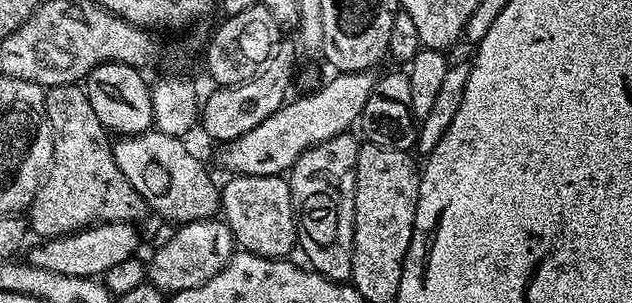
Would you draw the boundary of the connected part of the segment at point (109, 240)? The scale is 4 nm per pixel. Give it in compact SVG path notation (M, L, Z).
M111 222L97 224L83 229L81 232L71 232L68 236L53 236L42 242L30 245L26 253L26 263L39 266L41 270L53 270L56 274L69 274L73 278L106 277L113 266L125 262L125 258L136 255L139 248L139 232L135 224L129 222Z

